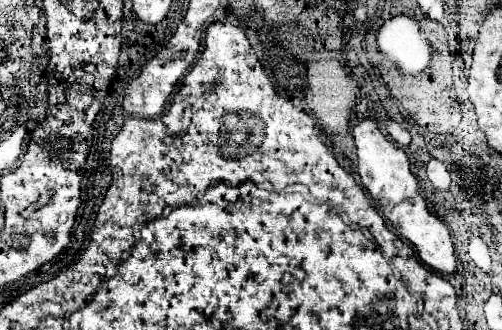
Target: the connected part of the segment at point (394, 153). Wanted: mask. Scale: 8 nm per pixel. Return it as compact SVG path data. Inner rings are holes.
M362 119L354 129L354 145L358 155L358 175L364 185L364 189L370 193L374 201L378 201L378 207L382 215L392 223L394 231L408 239L414 249L418 251L418 257L424 265L428 265L434 271L440 273L454 273L456 271L456 255L450 231L446 225L428 211L426 199L418 193L418 183L414 179L412 161L408 157L408 147L412 143L412 135L403 125L397 121L388 120L388 138L382 135L376 121Z

